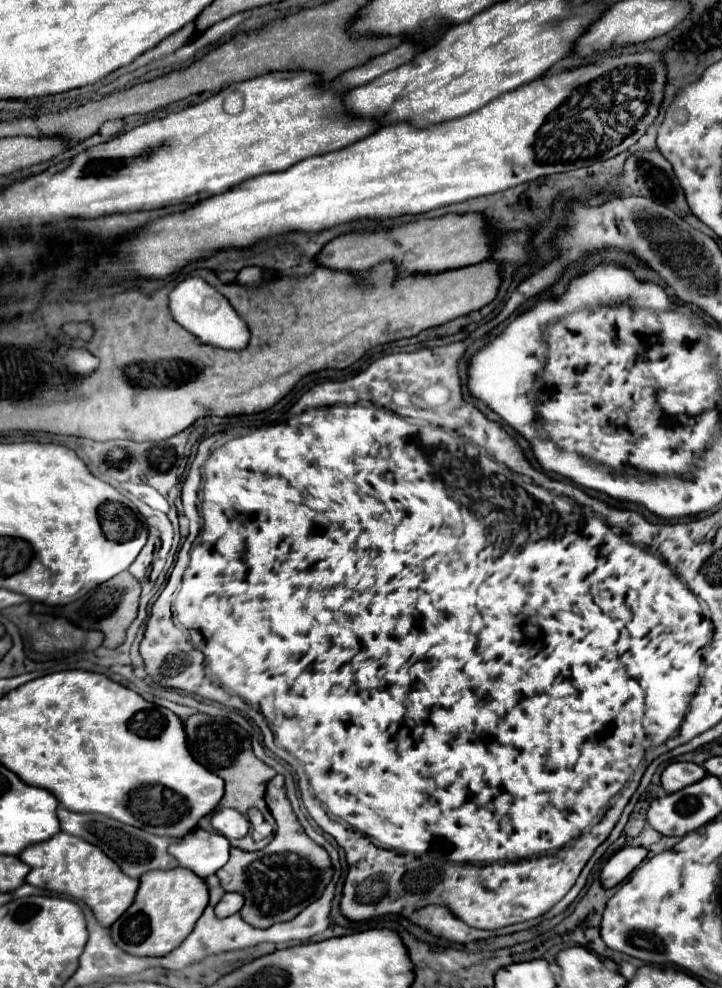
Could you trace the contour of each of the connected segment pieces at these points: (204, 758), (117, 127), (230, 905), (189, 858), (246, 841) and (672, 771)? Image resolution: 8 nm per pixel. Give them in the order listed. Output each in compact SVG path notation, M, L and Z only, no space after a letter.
M196 713L188 717L184 727L188 735L188 749L194 755L194 759L202 763L206 769L210 769L212 773L216 773L218 777L222 777L226 783L226 793L218 809L228 807L228 809L246 813L250 807L258 807L262 815L266 817L266 821L274 825L274 817L270 815L264 797L266 797L266 785L276 775L276 771L254 755L252 745L250 745L250 735L238 723L226 717L212 717L204 713Z
M114 119L114 121L108 121L108 123L104 123L102 127L100 127L100 135L106 135L106 137L112 137L112 135L116 135L116 133L120 133L124 129L124 121L122 119Z
M224 893L224 897L216 905L216 915L218 917L234 915L234 913L238 913L242 909L242 905L244 905L244 897L240 893Z
M194 829L178 845L170 845L170 855L178 859L180 867L194 871L202 879L228 863L228 851L230 843L226 837L202 829Z
M242 837L242 839L232 839L230 841L232 843L232 847L238 847L238 849L242 849L242 851L258 851L258 849L262 849L262 847L266 847L266 839L264 841L254 841L252 837Z
M676 761L670 763L662 773L662 787L666 793L676 793L688 785L694 785L706 777L706 769L696 763Z

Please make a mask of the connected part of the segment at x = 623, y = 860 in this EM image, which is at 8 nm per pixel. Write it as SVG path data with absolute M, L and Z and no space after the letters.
M640 845L638 847L624 847L624 849L620 849L604 865L602 875L600 875L602 885L614 887L614 885L622 883L646 857L648 857L648 849L640 847Z

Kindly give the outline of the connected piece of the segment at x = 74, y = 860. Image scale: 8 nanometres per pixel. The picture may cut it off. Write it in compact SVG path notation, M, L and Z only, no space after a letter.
M62 831L48 841L24 849L20 859L32 869L26 877L30 885L84 901L94 911L94 917L102 927L110 927L132 905L138 891L138 881L126 877L126 873L122 873L122 869L118 869L118 865L110 861L110 857L106 857L96 845L88 845L88 841Z

